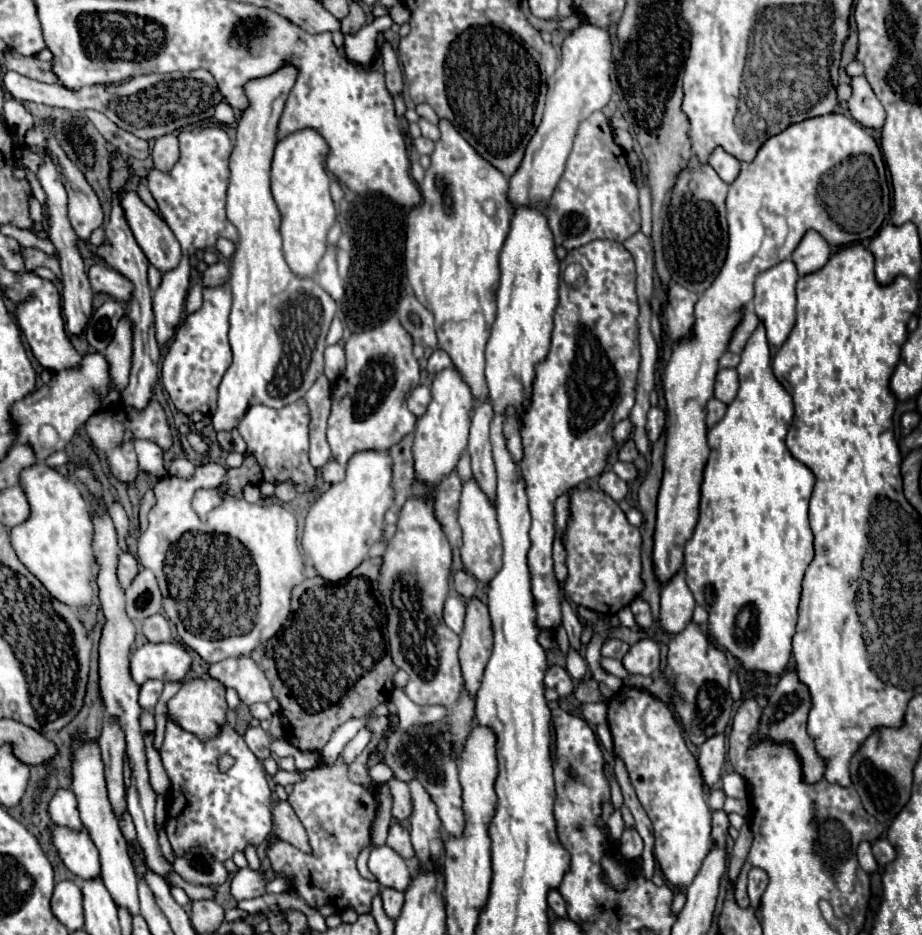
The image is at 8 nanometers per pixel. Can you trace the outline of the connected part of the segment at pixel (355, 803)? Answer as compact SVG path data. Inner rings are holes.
M338 758L334 764L320 764L314 770L308 770L306 780L294 784L288 802L308 830L314 852L304 854L292 844L280 840L268 850L272 868L282 876L292 874L292 890L298 892L310 906L320 910L324 918L336 914L336 906L354 906L358 914L368 914L372 898L380 892L380 884L360 876L356 858L360 850L370 844L372 822L376 816L374 794L368 788L350 782L348 766L342 758Z

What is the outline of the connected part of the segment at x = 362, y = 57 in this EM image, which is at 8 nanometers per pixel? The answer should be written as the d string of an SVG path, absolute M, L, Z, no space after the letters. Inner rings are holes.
M366 24L358 34L344 36L344 48L346 56L356 64L370 64L376 48L376 28L372 24Z

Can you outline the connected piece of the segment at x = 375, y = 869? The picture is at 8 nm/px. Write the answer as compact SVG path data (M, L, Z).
M380 846L370 852L368 868L376 876L376 880L386 888L406 890L410 886L412 876L406 866L406 860L388 846Z

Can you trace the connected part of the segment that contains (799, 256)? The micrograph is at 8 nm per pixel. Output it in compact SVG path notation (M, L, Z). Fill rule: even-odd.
M814 230L806 232L802 242L798 244L798 248L792 254L792 262L796 264L796 270L800 276L818 272L820 268L824 268L824 264L828 262L832 250L828 246L828 242Z

